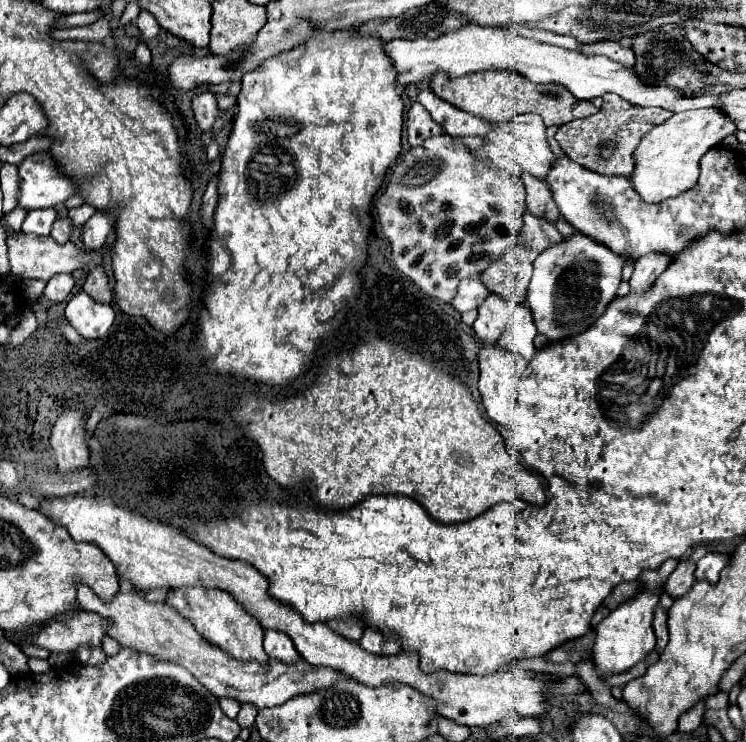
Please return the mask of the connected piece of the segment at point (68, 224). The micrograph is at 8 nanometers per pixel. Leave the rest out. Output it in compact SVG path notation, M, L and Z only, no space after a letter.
M57 218L53 224L53 230L51 230L51 238L59 244L65 244L65 242L69 242L71 234L73 234L73 222L69 218Z

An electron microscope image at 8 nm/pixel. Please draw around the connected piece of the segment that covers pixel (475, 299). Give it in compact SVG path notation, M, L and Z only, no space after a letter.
M465 278L465 280L461 280L459 294L451 304L457 312L469 312L469 310L477 310L481 306L481 302L485 300L485 296L489 296L489 290L483 286L481 280Z

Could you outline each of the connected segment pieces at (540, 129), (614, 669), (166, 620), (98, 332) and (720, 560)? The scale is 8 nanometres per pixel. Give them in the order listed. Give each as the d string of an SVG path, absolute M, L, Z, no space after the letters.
M521 114L511 122L495 124L495 128L485 136L485 156L495 164L501 166L501 162L517 162L523 172L531 174L533 178L547 182L547 174L555 164L555 154L549 148L547 136L545 136L545 124L541 116L537 114Z
M667 560L665 564L661 564L659 570L645 570L639 576L639 580L643 584L643 594L637 596L637 600L617 606L617 610L611 610L611 614L599 622L599 626L595 628L597 638L589 652L589 658L595 664L599 678L631 670L635 664L645 660L645 656L655 648L655 634L653 634L653 626L651 626L653 608L659 604L661 586L669 578L669 574L677 568L677 564L679 564L679 560Z
M77 586L77 600L83 610L91 610L103 618L113 620L109 628L109 636L113 636L121 646L133 648L137 652L145 652L155 656L157 660L169 660L173 664L181 664L187 668L213 696L217 698L233 698L241 704L253 704L259 710L279 706L285 700L297 694L311 694L333 686L333 682L349 680L341 672L329 668L317 668L299 658L293 664L285 664L281 660L269 658L267 664L259 664L255 660L241 662L227 652L211 646L203 636L193 628L193 624L181 618L169 604L151 604L137 592L119 592L113 602L103 602L97 594L91 592L87 586Z
M79 292L67 302L65 318L83 338L91 340L107 336L115 320L115 312L111 304L99 304L89 294Z
M709 552L707 556L703 556L697 562L697 570L695 570L695 580L707 580L709 584L715 584L719 580L721 570L727 566L727 554L717 554L717 552Z

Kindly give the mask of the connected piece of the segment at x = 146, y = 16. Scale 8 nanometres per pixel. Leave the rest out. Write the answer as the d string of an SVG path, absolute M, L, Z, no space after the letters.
M141 10L139 18L137 18L137 26L141 30L141 42L147 42L147 40L155 38L159 34L159 30L161 30L157 20L147 10Z

